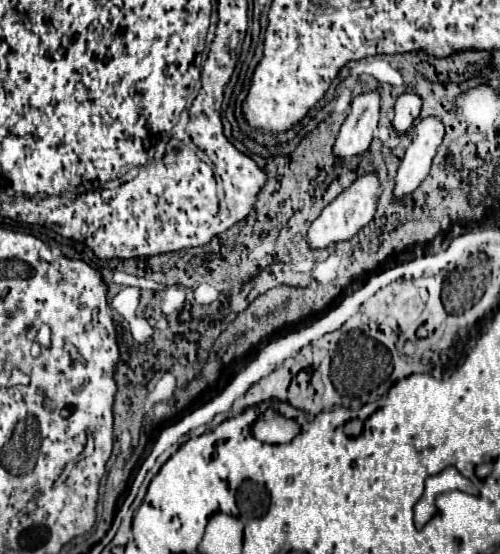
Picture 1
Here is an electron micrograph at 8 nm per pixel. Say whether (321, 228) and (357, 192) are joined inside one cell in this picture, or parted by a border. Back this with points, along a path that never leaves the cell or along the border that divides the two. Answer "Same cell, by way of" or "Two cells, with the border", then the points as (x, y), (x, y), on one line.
Same cell, by way of (323, 233), (340, 216)

